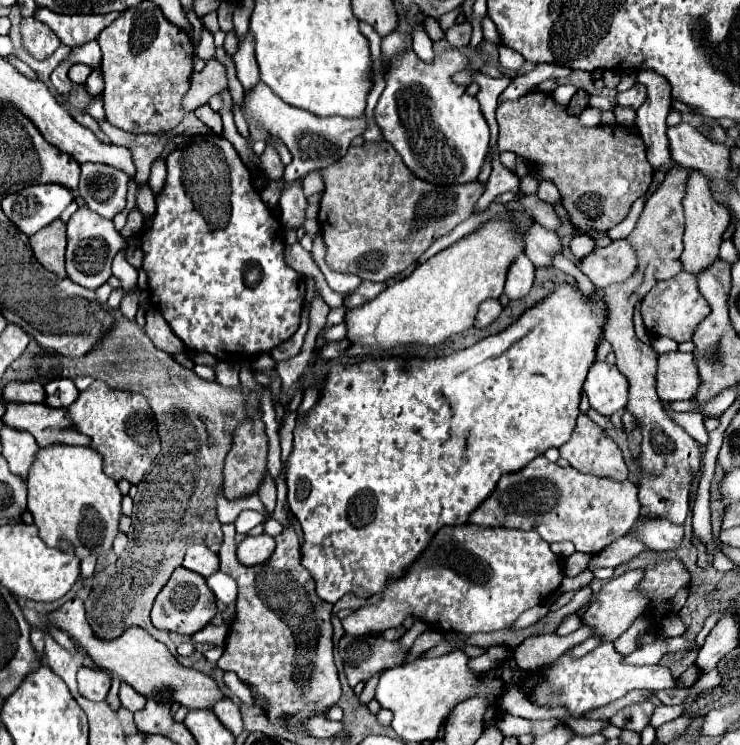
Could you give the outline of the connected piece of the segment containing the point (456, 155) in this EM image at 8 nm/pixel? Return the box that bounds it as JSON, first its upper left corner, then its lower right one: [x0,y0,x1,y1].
[375,32,489,184]

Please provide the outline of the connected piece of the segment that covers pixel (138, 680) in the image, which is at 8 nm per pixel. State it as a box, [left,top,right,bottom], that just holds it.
[45,598,223,710]

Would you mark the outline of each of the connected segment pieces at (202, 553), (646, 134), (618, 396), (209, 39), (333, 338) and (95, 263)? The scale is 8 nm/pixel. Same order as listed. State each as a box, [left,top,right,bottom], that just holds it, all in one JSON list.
[[183,544,219,578],[637,70,673,172],[583,362,627,416],[197,18,215,60],[323,322,347,342],[67,206,127,288]]

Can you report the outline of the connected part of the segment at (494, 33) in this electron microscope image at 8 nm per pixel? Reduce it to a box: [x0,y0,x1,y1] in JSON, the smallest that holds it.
[482,16,501,45]

